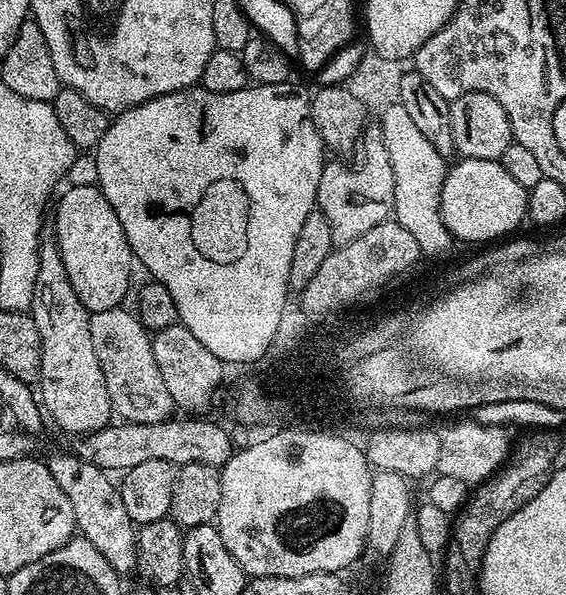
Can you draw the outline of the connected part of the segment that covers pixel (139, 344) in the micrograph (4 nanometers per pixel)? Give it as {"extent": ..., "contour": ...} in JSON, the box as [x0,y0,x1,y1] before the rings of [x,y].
{"extent":[89,306,174,423],"contour":[[[120,306],[110,311],[92,312],[89,317],[91,342],[95,344],[99,365],[103,365],[103,381],[107,381],[107,393],[111,397],[114,416],[127,423],[158,423],[174,414],[173,398],[171,393],[167,393],[167,385],[163,385],[163,373],[159,373],[159,365],[155,365],[150,332],[132,310],[125,310],[124,306]]]}

